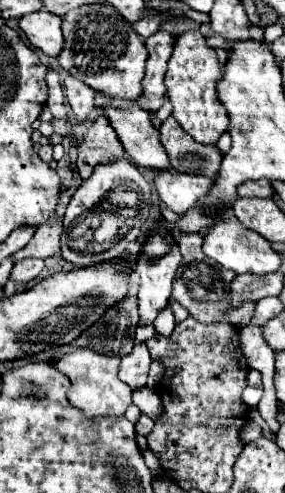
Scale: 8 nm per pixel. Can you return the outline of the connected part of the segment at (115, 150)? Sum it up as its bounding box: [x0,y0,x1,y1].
[77,115,123,179]

